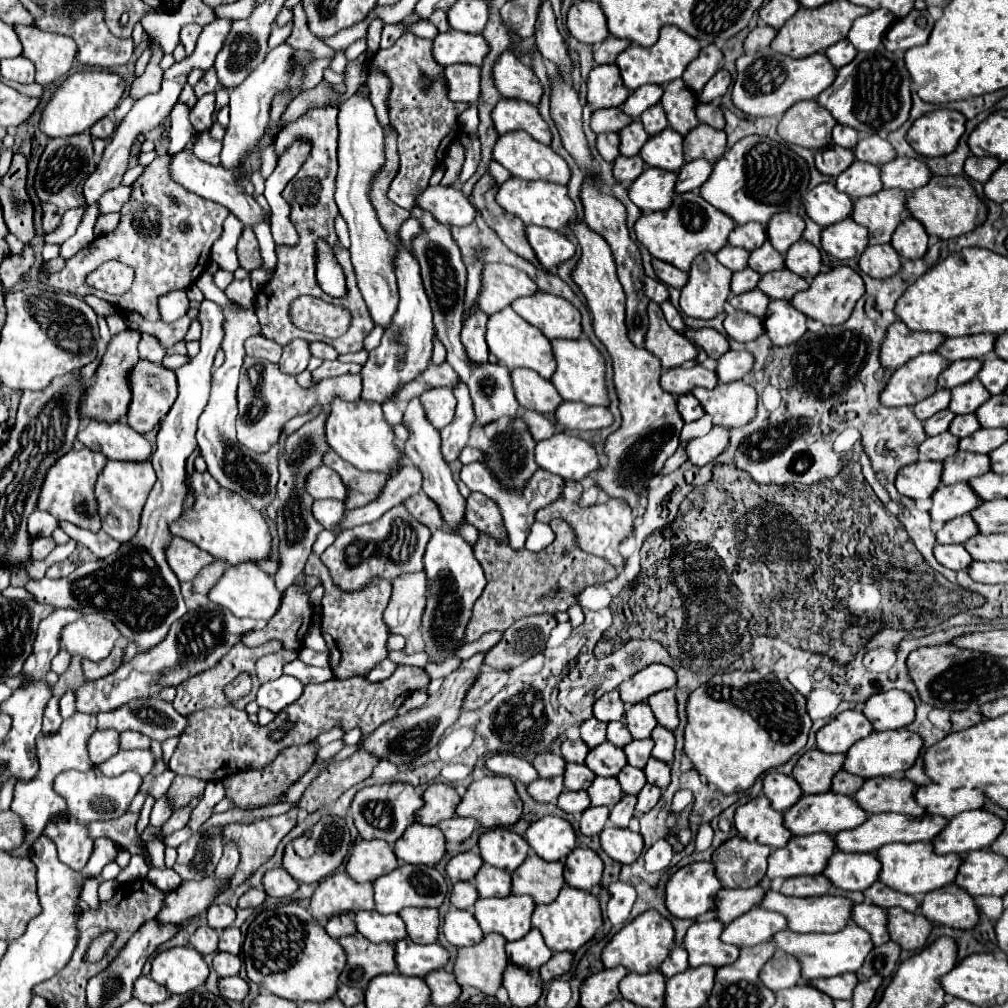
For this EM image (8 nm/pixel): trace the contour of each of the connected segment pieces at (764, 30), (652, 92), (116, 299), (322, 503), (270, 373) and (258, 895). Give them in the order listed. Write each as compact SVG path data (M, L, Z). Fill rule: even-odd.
M757 24L745 38L745 52L757 52L771 44L771 40L777 36L777 30L767 24Z
M645 84L643 88L637 88L629 100L621 106L623 112L631 118L639 118L647 108L655 106L663 96L663 88L657 84Z
M153 161L149 166L145 166L145 172L133 182L133 190L131 190L131 198L129 202L121 208L121 222L119 226L109 232L109 234L103 234L103 236L97 236L87 248L79 250L73 258L67 260L67 266L57 272L57 274L51 274L51 276L43 276L41 270L43 266L39 268L39 280L61 290L61 292L69 292L69 294L75 294L75 296L87 296L91 292L97 292L97 290L91 290L89 284L85 282L87 276L99 268L103 262L107 260L119 260L121 264L125 266L131 266L135 268L135 282L133 282L133 288L129 290L129 294L123 294L123 296L111 296L111 294L97 294L99 298L115 304L119 310L135 310L139 312L145 320L159 320L159 312L157 312L157 296L161 294L167 294L175 288L187 288L191 286L207 268L209 264L209 252L211 252L211 246L213 242L221 236L223 232L223 220L225 216L229 214L229 210L221 204L215 204L207 198L201 198L197 194L191 194L187 192L185 188L179 186L177 182L173 182L169 178L169 161ZM181 222L187 222L187 230L183 232L181 230Z
M315 500L315 504L311 506L311 512L323 528L333 530L335 524L345 514L345 506L341 500Z
M245 356L237 400L239 400L239 415L237 416L237 439L243 446L251 448L253 452L267 452L273 444L277 444L283 426L299 414L305 414L315 402L329 404L333 396L341 396L345 400L357 400L361 396L361 376L335 376L335 378L323 378L317 386L305 390L297 384L295 376L283 374L277 364Z
M249 888L241 898L239 898L239 908L257 908L265 900L265 890L263 888Z

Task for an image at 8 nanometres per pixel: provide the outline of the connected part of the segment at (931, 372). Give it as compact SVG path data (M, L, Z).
M937 352L911 358L887 380L879 400L883 406L913 406L937 390L937 378L947 368L947 360Z

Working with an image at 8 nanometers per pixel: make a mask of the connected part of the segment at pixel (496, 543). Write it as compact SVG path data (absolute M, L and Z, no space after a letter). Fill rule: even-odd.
M553 520L551 528L555 532L555 540L549 548L541 552L529 552L523 548L521 552L513 552L509 538L495 540L487 536L487 532L479 532L479 540L475 544L475 557L479 560L487 586L479 600L473 606L473 616L467 624L467 632L463 642L475 642L487 632L505 632L515 620L531 614L555 614L559 610L569 610L579 604L579 596L587 586L605 584L617 578L617 570L607 564L607 560L591 556L577 548L575 534L563 520Z

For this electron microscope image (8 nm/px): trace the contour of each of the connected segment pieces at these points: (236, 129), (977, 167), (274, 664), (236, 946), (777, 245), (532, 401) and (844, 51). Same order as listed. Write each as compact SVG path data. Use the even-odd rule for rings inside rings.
M287 44L273 48L271 52L267 52L263 64L259 64L259 68L255 68L255 72L251 72L251 76L247 76L247 80L243 80L243 84L239 84L239 88L231 90L231 100L229 100L231 118L229 118L229 126L225 130L225 138L223 138L221 166L235 170L241 164L241 160L251 152L251 148L255 148L255 144L267 124L271 98L287 86L287 80L291 74L291 52L293 52L293 48Z
M969 156L965 160L965 174L977 182L987 182L991 178L991 174L999 168L999 160L995 158L977 158L977 156Z
M282 648L275 653L259 658L257 660L257 676L259 676L259 680L261 680L261 683L266 683L269 680L279 678L283 674L284 665L297 657L298 653L296 651Z
M229 926L219 934L219 952L231 952L231 954L239 954L243 944L243 936L239 932L239 928Z
M779 212L779 214L771 216L771 220L767 224L769 242L781 254L785 254L789 250L789 246L801 238L803 230L805 230L803 218L793 212Z
M515 368L511 370L511 382L515 390L515 398L523 408L537 410L541 414L553 414L557 404L563 402L555 386L541 378L537 372L529 368Z
M845 38L845 40L839 40L837 44L833 44L831 48L827 48L827 58L831 60L831 64L833 64L833 68L835 70L839 70L841 66L845 66L845 64L849 64L853 58L855 58L855 54L857 54L857 50L855 50L855 46Z

